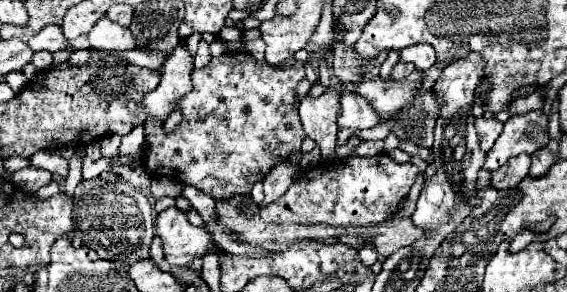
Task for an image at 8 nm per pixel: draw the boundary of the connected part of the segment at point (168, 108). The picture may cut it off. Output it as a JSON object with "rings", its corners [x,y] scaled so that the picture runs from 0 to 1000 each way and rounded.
{"rings":[[[326,158],[305,171],[305,185],[284,226],[284,281],[273,308],[256,322],[252,377],[259,397],[277,411],[295,411],[309,377],[309,356],[340,308],[337,295],[340,199]]]}

